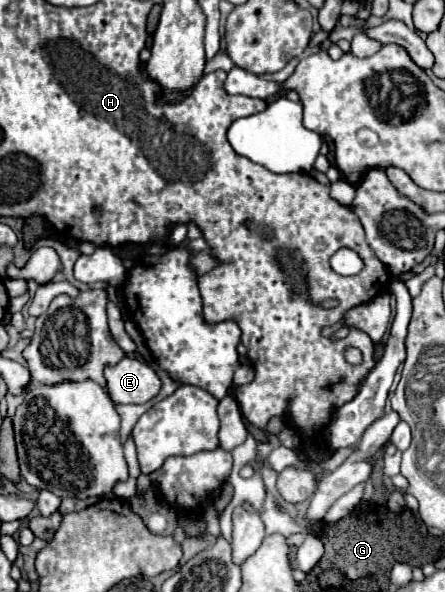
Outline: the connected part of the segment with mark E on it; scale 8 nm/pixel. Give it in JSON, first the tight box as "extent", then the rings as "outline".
{"extent":[105,357,161,405],"outline":[[[123,357],[115,367],[107,367],[105,379],[113,403],[141,405],[161,391],[159,375],[145,361],[133,357]]]}

